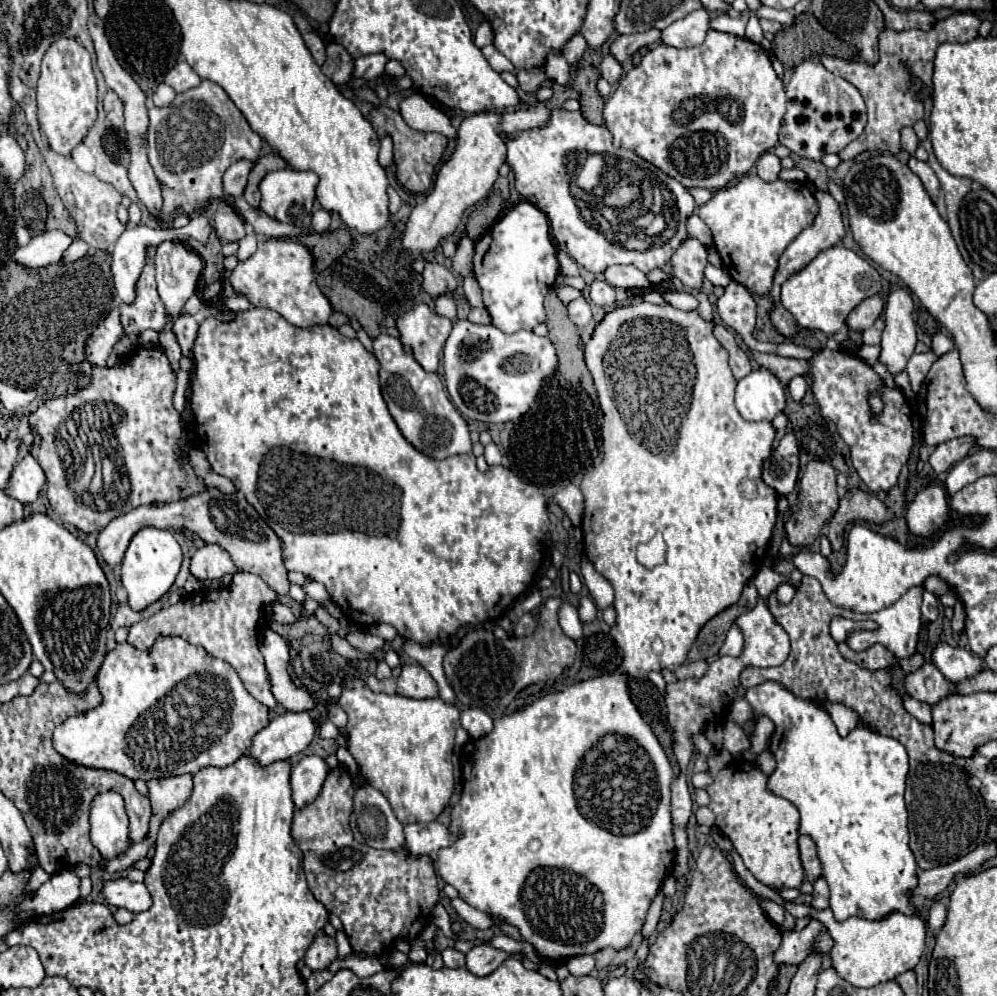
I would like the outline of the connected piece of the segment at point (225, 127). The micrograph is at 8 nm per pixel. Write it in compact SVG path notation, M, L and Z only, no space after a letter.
M203 79L203 83L199 87L193 87L189 91L179 93L169 107L161 107L161 109L151 107L149 119L151 119L149 133L147 133L147 137L149 137L149 163L155 171L155 177L161 185L161 193L163 193L163 207L155 215L157 221L167 221L179 211L185 215L205 211L209 207L209 203L213 203L225 195L223 173L227 171L227 167L237 159L255 161L259 157L259 151L263 145L261 137L251 127L247 127L243 113L227 97L223 87L219 87L217 83L207 81L207 79Z

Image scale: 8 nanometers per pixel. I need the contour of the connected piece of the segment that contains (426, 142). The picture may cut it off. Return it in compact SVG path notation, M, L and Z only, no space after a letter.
M377 107L369 113L369 123L377 131L379 139L383 139L385 135L389 135L393 139L397 179L401 181L401 185L411 193L425 193L427 189L431 189L431 181L433 181L433 175L435 175L435 165L443 157L447 137L441 135L441 133L415 131L403 121L401 113L393 113L393 109L383 109L383 107Z

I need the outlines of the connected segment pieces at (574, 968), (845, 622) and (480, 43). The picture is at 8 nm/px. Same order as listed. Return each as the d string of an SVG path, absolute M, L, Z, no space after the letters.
M577 955L577 957L571 957L565 965L573 975L579 977L579 975L589 975L595 969L595 959L591 955Z
M835 617L831 621L831 635L837 643L845 641L847 629L877 629L875 621L853 621L853 619L845 619L845 617Z
M484 20L481 22L481 25L479 25L477 33L475 33L475 45L477 45L477 47L485 47L485 45L489 45L489 43L493 43L493 31L491 31L491 23Z

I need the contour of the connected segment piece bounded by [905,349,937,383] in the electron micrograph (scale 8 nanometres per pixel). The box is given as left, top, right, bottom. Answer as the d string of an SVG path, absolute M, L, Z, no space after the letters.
M929 349L927 353L921 353L921 355L915 353L915 355L907 361L907 367L905 367L905 371L909 373L909 381L911 381L911 383L923 383L921 373L927 375L927 371L929 371L929 367L933 365L935 359L937 359L937 357L935 357L933 349Z

